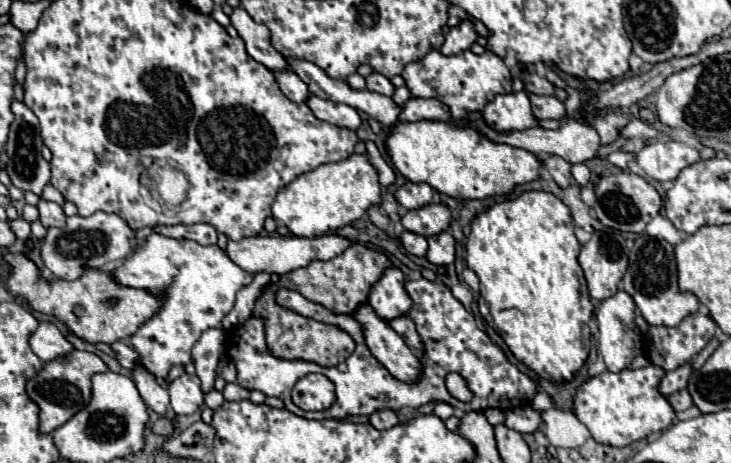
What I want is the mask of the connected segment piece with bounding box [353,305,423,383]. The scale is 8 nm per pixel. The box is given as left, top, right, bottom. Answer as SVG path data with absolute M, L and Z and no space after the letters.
M361 305L353 317L363 325L369 351L395 379L403 383L419 381L423 371L419 355L411 353L411 349L387 321L377 317L369 305Z

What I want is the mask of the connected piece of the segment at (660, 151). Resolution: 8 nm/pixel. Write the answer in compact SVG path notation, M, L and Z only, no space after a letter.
M657 141L637 151L637 165L655 181L673 181L681 169L697 163L701 157L695 147L679 141Z

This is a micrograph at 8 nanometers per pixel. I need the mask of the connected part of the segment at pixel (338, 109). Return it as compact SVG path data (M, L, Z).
M313 95L313 97L309 97L307 105L315 113L315 117L321 119L321 121L327 121L327 123L337 125L337 127L353 129L353 131L357 131L361 127L361 117L359 117L357 109L353 109L345 103L327 101L327 99L321 99L321 97Z

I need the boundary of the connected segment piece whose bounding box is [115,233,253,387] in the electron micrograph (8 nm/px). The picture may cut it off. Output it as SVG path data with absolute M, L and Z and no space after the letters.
M159 233L147 237L145 245L137 247L125 263L115 269L115 279L129 287L153 291L163 297L163 307L145 325L131 335L129 345L141 355L141 365L151 371L157 381L167 387L167 373L173 365L191 363L191 347L201 333L219 327L221 319L233 309L239 289L253 281L253 275L237 267L229 255L217 245L199 245L189 239L171 239Z

